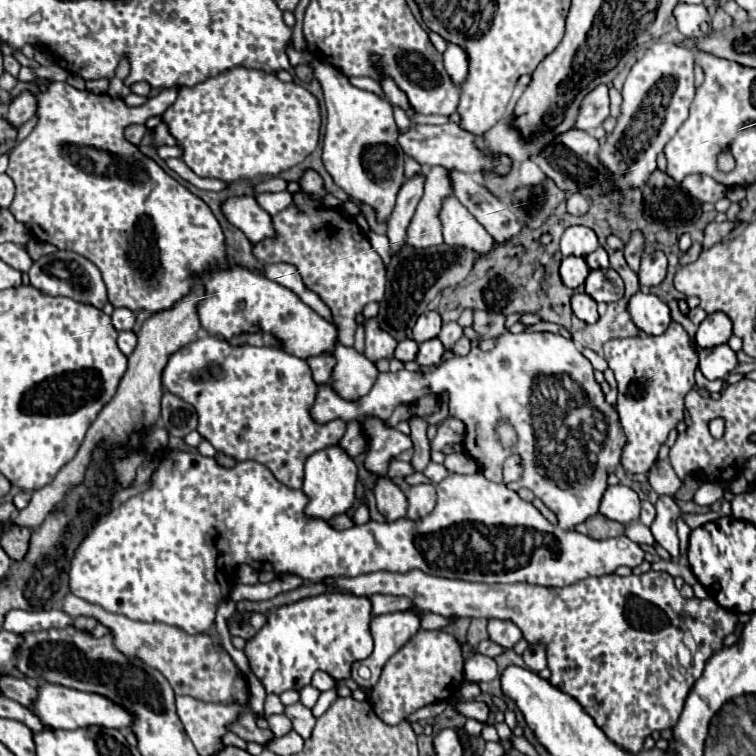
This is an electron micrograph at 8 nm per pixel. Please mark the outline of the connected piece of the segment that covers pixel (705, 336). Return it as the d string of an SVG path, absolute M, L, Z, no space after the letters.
M712 313L700 323L700 327L696 331L696 343L698 343L698 347L708 349L708 347L726 343L730 339L730 335L732 335L730 317L726 313Z

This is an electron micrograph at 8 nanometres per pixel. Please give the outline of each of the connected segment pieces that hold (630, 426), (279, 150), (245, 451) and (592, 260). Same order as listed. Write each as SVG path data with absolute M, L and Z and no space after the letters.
M674 321L660 337L640 335L630 339L610 339L604 345L604 353L618 381L616 409L628 439L622 453L622 467L626 469L626 473L646 473L658 459L658 449L666 441L670 429L674 429L684 419L684 395L694 387L694 371L698 367L698 355L696 351L692 351L690 337L684 331L684 327Z
M236 67L192 89L178 91L176 101L162 113L162 121L184 149L182 161L198 175L224 183L254 181L258 177L276 177L282 171L302 163L318 145L320 109L316 97L296 83L282 83L276 75Z
M200 337L170 357L162 375L162 383L166 391L182 397L196 407L200 419L198 431L218 451L234 457L236 461L256 461L266 465L272 475L290 489L302 487L304 461L318 449L336 445L346 431L346 423L340 419L326 425L312 421L310 405L314 403L318 385L312 379L308 363L304 359L298 359L296 355L286 353L284 349L252 345L232 347L220 337Z
M596 249L594 253L590 253L588 257L586 257L586 263L588 263L588 267L590 269L606 269L606 267L610 267L610 263L608 263L608 253L606 253L606 249Z

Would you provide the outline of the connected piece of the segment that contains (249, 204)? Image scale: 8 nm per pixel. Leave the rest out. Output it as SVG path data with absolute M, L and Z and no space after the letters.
M232 197L222 207L224 215L232 225L244 231L252 245L258 245L262 239L274 237L272 217L256 203L252 197Z

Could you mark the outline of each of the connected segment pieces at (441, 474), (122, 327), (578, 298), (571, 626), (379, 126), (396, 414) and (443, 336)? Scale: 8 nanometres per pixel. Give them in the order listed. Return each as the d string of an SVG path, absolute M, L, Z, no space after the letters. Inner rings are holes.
M430 463L424 471L422 471L432 483L440 483L446 475L448 475L448 469L444 465L436 465L436 463Z
M114 309L112 313L112 325L116 327L116 331L128 331L132 329L136 323L136 315L130 309Z
M574 293L572 297L572 311L578 319L586 323L596 323L598 321L598 307L596 301L588 293Z
M374 571L370 575L358 575L354 579L350 577L342 577L342 579L324 579L322 583L326 583L332 591L342 591L342 593L354 593L354 595L362 595L362 597L370 597L370 595L376 595L376 593L386 593L386 595L402 595L402 597L408 597L414 607L422 609L422 611L430 611L430 613L436 613L436 615L442 615L442 617L486 617L486 619L510 619L514 621L524 639L528 643L544 643L546 649L548 649L548 669L552 671L552 677L550 677L550 683L554 687L558 687L560 691L572 695L582 707L584 711L596 721L596 725L606 733L606 737L610 741L614 741L616 745L624 747L626 751L630 753L640 753L642 747L644 747L644 741L648 735L652 735L654 731L664 731L664 729L672 729L680 717L680 711L684 707L684 701L688 697L688 691L692 689L694 681L702 675L704 671L704 663L706 659L716 651L716 649L722 649L722 641L726 635L730 635L738 623L738 617L736 613L732 611L726 611L724 607L720 607L714 599L684 599L680 595L680 591L674 587L674 579L672 575L668 573L660 573L660 571L646 571L644 575L628 575L628 577L618 577L616 573L610 573L610 575L602 575L602 577L586 577L578 583L572 583L570 587L538 587L538 585L526 585L526 583L514 583L514 585L502 585L502 583L496 583L496 585L486 585L486 583L470 583L470 581L460 581L460 579L442 579L442 577L434 577L434 575L426 575L424 571L406 571L406 573L392 573L392 571ZM684 629L688 629L692 635L694 635L694 643L696 643L696 649L688 649L684 643L682 643L682 637L684 637Z
M314 59L310 67L314 69L314 75L324 89L324 99L328 109L328 125L326 125L324 153L322 153L324 169L330 173L334 183L342 187L354 201L370 205L376 211L378 223L386 223L394 209L396 195L402 183L406 181L404 177L406 155L398 147L398 139L396 139L398 127L394 121L392 105L376 93L352 87L348 79L328 63Z
M399 405L394 410L392 416L386 421L390 427L396 427L400 421L407 421L410 418L410 408L407 405Z
M454 321L446 323L446 325L442 327L440 335L438 335L438 339L444 343L446 349L452 349L452 345L454 345L460 337L462 337L462 327L460 327L458 323L454 323Z

